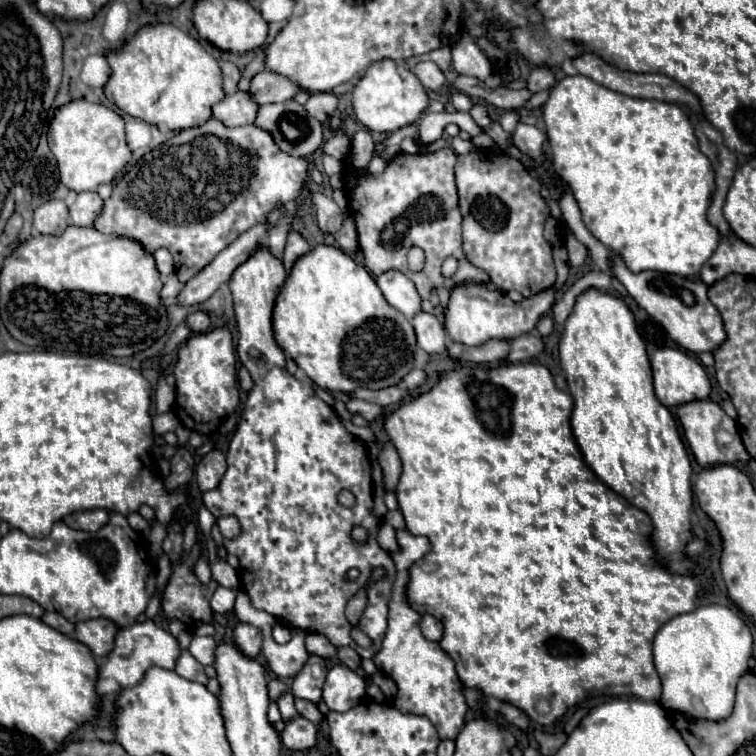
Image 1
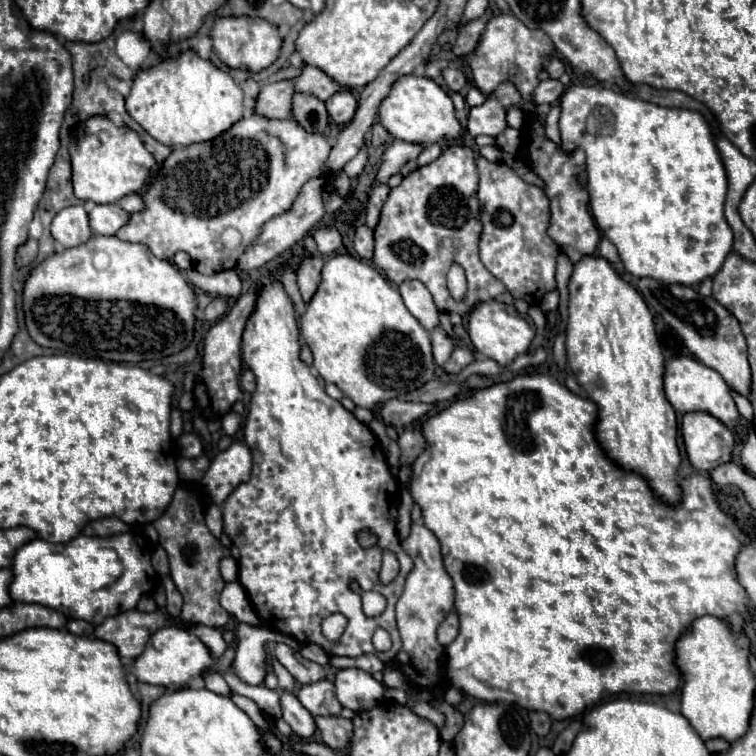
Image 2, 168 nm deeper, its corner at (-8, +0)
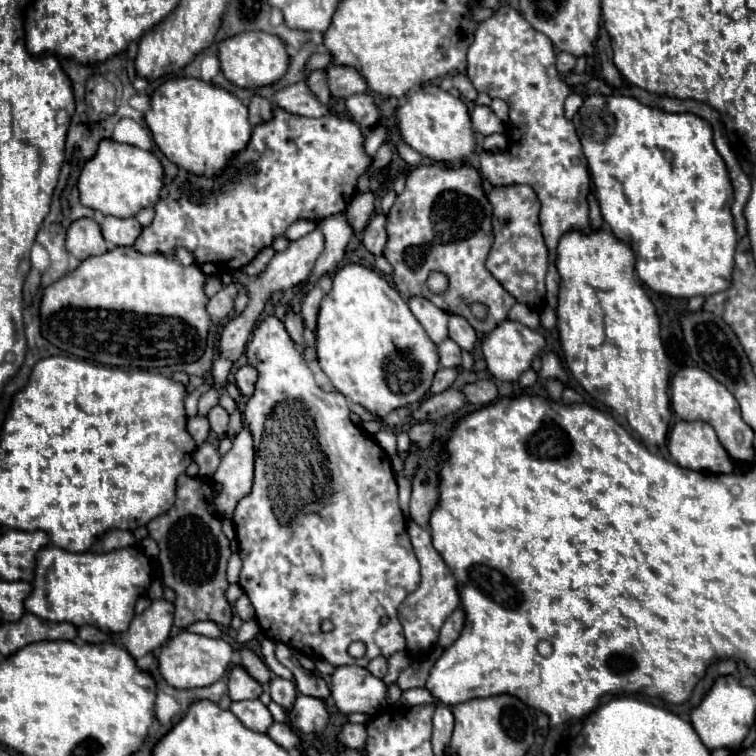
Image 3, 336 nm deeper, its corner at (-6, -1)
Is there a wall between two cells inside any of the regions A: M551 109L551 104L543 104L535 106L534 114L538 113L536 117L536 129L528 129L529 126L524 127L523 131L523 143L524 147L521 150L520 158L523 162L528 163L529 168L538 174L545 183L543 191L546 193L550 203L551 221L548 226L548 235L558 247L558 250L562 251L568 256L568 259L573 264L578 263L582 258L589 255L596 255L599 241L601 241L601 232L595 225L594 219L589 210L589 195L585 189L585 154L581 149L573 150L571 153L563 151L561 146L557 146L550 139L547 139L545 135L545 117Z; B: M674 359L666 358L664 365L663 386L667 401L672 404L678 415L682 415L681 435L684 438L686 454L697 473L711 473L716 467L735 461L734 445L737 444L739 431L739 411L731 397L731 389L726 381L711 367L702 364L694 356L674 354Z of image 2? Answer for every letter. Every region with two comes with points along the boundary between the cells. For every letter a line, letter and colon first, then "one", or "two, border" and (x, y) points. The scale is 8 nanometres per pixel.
A: one
B: two, border (682, 415), (689, 411), (701, 410), (709, 412), (736, 433)

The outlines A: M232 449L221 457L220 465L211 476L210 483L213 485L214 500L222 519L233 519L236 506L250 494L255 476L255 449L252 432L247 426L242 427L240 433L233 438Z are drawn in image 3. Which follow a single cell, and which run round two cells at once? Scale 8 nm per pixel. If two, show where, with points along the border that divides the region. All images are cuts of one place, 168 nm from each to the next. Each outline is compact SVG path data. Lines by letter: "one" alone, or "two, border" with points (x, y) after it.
A: one

